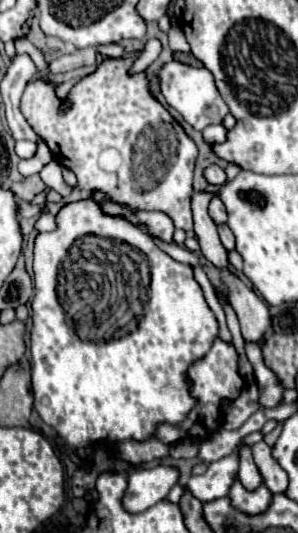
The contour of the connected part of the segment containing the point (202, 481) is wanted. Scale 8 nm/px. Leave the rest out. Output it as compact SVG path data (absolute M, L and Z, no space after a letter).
M262 433L246 435L230 455L210 463L204 475L192 475L186 485L190 493L194 493L194 497L198 497L202 503L228 495L230 487L238 479L238 447L242 447L242 443L246 443L246 447L252 447L256 441L262 441Z

